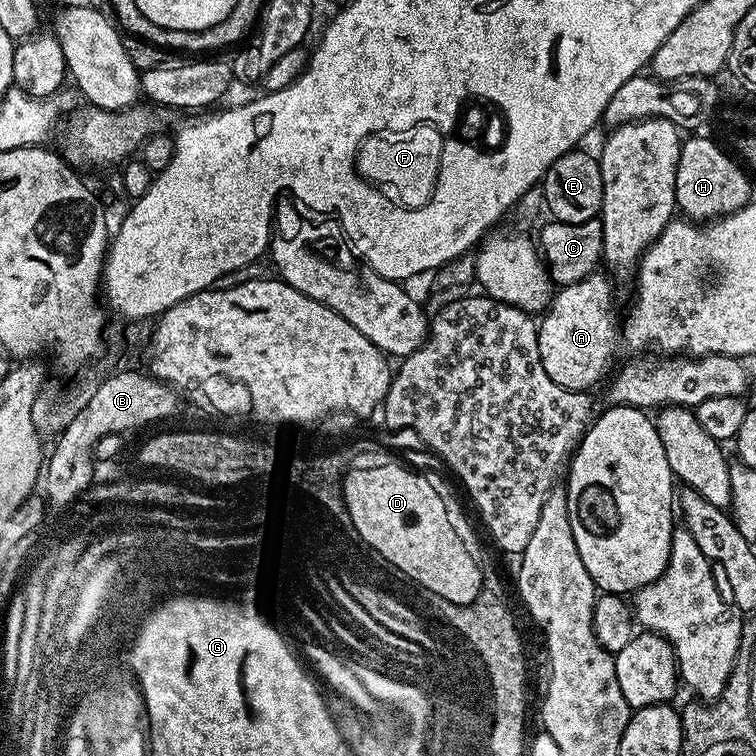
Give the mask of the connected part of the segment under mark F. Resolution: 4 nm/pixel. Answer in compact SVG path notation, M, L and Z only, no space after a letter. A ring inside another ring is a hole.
M415 124L399 132L394 130L392 136L361 137L352 150L351 163L354 175L367 183L373 193L384 192L396 194L396 203L402 210L413 212L422 210L434 203L436 182L434 174L438 174L436 166L442 160L442 154L449 148L453 137L435 124Z

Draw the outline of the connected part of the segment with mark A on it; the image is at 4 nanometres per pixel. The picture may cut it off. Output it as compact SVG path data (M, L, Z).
M597 270L582 282L563 285L553 295L551 304L543 313L544 321L538 324L538 354L542 358L542 366L546 366L546 374L558 382L558 386L568 388L571 392L592 390L600 380L600 375L608 368L608 363L616 356L616 347L620 344L620 332L616 329L616 316L612 313L612 288L608 280Z

